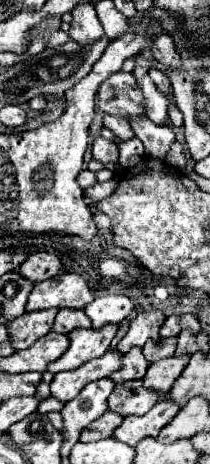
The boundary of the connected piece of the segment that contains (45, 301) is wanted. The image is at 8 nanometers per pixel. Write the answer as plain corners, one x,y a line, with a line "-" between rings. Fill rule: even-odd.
62,271
52,279
46,279
42,283
36,283
34,291
28,297
28,311
40,311
40,309
62,309
62,307
74,307
84,309
90,301
94,301
96,293
90,289
88,281
78,273

